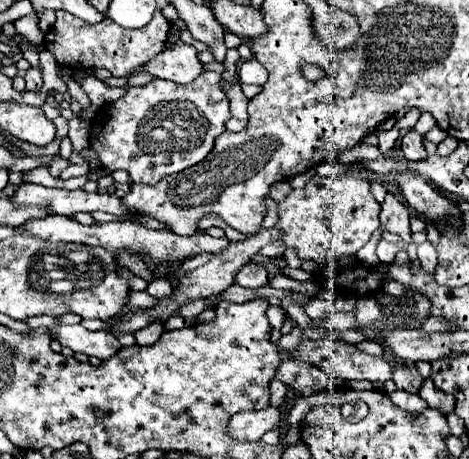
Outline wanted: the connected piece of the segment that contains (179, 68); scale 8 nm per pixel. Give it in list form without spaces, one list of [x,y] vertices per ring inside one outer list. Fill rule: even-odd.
[[[177,42],[171,48],[159,52],[155,58],[151,58],[145,64],[145,72],[151,74],[153,78],[171,80],[177,84],[189,84],[203,70],[201,70],[201,62],[197,60],[195,48]]]

